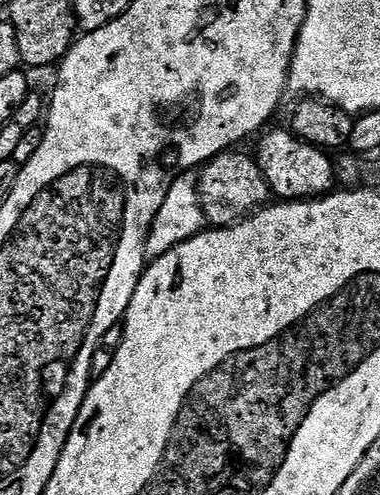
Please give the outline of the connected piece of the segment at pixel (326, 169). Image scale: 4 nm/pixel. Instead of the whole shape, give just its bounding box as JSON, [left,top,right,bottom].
[259,127,335,202]

